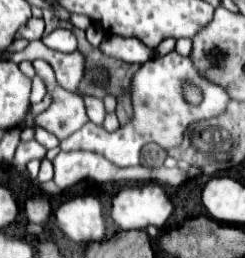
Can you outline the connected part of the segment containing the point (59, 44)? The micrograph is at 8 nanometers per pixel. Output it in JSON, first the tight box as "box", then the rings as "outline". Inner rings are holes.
{"box":[42,29,76,53],"outline":[[[54,29],[50,35],[42,37],[42,43],[54,51],[60,53],[72,53],[76,51],[76,37],[68,29]]]}

